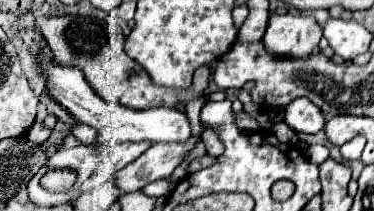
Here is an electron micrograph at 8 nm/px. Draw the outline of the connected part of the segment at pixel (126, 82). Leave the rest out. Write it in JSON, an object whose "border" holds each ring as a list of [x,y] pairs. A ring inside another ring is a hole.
{"border":[[[37,17],[37,29],[43,33],[47,47],[51,49],[51,57],[57,65],[63,67],[79,67],[91,85],[93,91],[97,91],[105,101],[119,103],[131,109],[151,109],[151,107],[175,107],[175,105],[187,105],[189,101],[195,101],[199,97],[205,97],[205,89],[209,85],[211,71],[207,65],[199,67],[195,71],[193,89],[187,89],[185,93],[173,93],[173,89],[157,89],[149,81],[149,75],[137,61],[127,57],[123,45],[125,35],[121,27],[115,21],[99,21],[99,19],[85,19],[85,17]]]}

